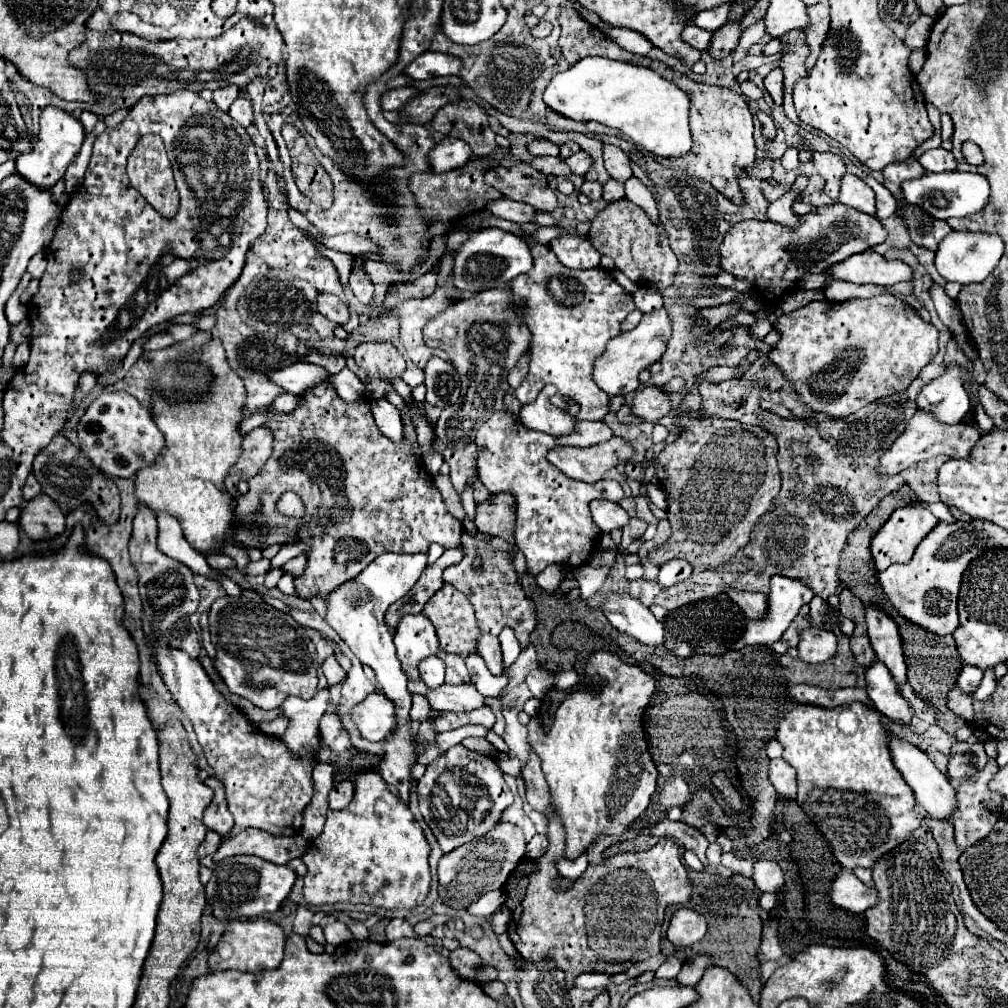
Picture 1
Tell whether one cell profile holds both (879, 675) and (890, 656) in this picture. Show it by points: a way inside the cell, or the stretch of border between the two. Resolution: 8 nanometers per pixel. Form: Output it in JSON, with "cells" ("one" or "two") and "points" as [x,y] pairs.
{"cells":"two","points":[[877,658],[891,671],[891,674],[893,674],[894,679],[896,680],[896,685],[900,689]]}

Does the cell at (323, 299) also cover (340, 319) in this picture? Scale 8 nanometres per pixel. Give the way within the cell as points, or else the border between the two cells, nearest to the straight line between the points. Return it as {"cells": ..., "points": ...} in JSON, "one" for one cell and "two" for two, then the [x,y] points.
{"cells":"one","points":[[337,318]]}

